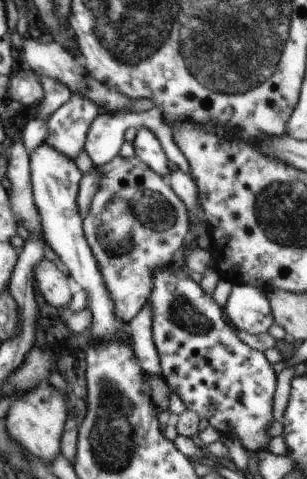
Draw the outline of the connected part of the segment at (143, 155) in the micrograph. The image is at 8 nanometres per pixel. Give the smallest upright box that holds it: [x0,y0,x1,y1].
[133,126,172,178]

